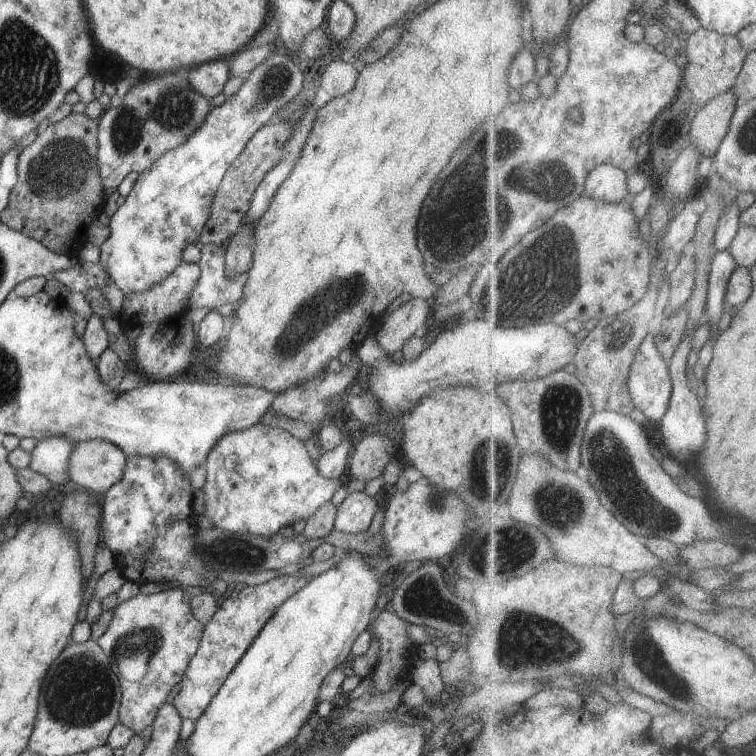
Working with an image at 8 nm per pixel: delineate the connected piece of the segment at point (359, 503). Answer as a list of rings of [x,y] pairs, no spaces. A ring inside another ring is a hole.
[[[352,491],[337,508],[334,531],[343,533],[363,533],[375,519],[378,502],[364,491]]]

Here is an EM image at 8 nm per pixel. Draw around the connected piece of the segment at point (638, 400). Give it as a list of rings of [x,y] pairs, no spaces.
[[[650,333],[644,346],[640,349],[636,362],[631,368],[631,393],[636,406],[646,414],[647,419],[662,422],[668,414],[674,396],[674,383],[671,373],[671,363],[658,348],[656,336]]]

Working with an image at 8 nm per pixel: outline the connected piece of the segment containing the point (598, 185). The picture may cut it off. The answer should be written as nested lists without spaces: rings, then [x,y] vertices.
[[[602,165],[592,172],[588,178],[588,192],[590,197],[609,203],[621,203],[627,200],[630,193],[630,172],[624,172],[616,166]]]

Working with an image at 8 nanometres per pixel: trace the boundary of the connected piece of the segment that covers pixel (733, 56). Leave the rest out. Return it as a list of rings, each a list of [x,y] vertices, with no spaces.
[[[702,28],[691,34],[687,42],[685,51],[688,64],[685,67],[683,88],[690,88],[692,90],[690,94],[694,94],[702,106],[710,104],[721,94],[734,90],[739,82],[740,73],[747,63],[748,55],[751,53],[740,35],[724,35],[718,31]]]

